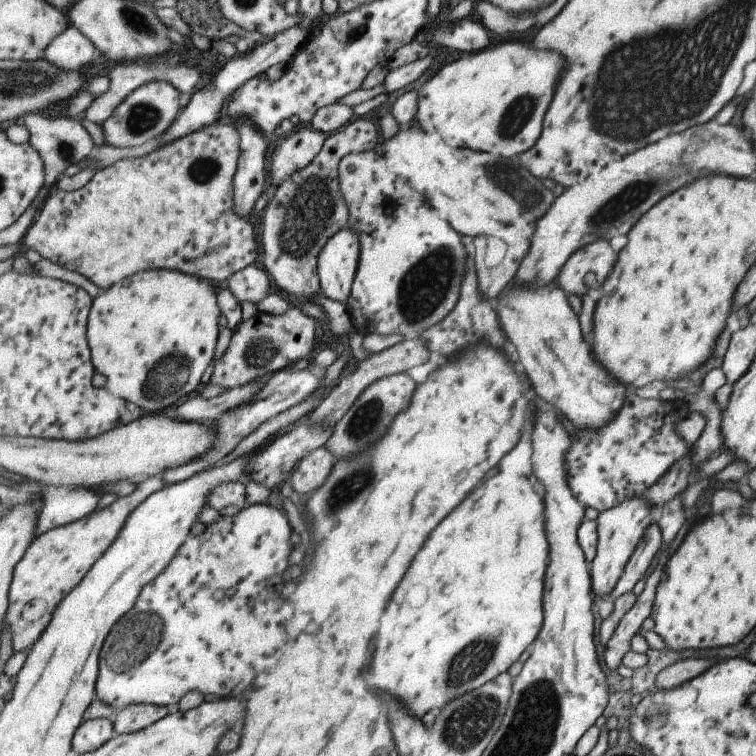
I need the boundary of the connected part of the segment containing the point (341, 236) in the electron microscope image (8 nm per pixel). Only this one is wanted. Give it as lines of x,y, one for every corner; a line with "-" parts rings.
351,226
339,231
326,244
318,258
318,271
323,294
347,304
358,274
361,256
359,232

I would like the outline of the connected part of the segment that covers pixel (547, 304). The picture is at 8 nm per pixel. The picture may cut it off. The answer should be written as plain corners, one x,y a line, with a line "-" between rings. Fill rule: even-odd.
527,286
527,288
509,290
507,294
498,298
501,300
499,308
501,324
507,332
507,338
515,344
515,348
519,348
519,360
527,368
527,376
531,376
531,380
535,382
533,386
537,394
555,408
559,408
572,422
575,430
600,431
608,427
623,408
627,392
625,386
615,376
611,376
611,372
607,372
607,368
599,364
597,358
593,356
595,354
593,346
587,344
587,340
583,338
579,318
567,300
567,294
563,296
563,290
557,286
539,288
539,290
529,290

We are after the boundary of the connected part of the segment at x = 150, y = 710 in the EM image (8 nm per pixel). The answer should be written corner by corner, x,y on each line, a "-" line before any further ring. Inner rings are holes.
139,703
125,707
114,721
117,735
133,734
155,724
169,715
169,708
151,703

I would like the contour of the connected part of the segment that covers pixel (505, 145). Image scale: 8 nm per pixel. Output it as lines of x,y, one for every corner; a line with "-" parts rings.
523,42
501,44
480,53
460,54
422,84
415,126
421,126
431,134
442,134
447,144
455,148
483,151
498,157
522,155
531,150
542,136
545,114
553,100
555,84
563,66
565,60
559,54
533,50

